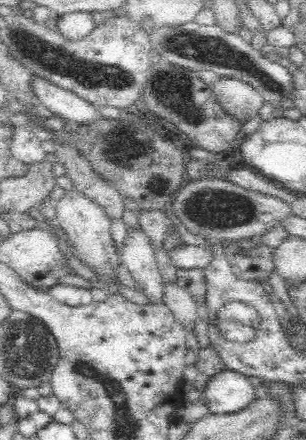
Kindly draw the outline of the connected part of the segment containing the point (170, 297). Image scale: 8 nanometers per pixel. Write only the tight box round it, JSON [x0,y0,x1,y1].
[164,283,197,333]

